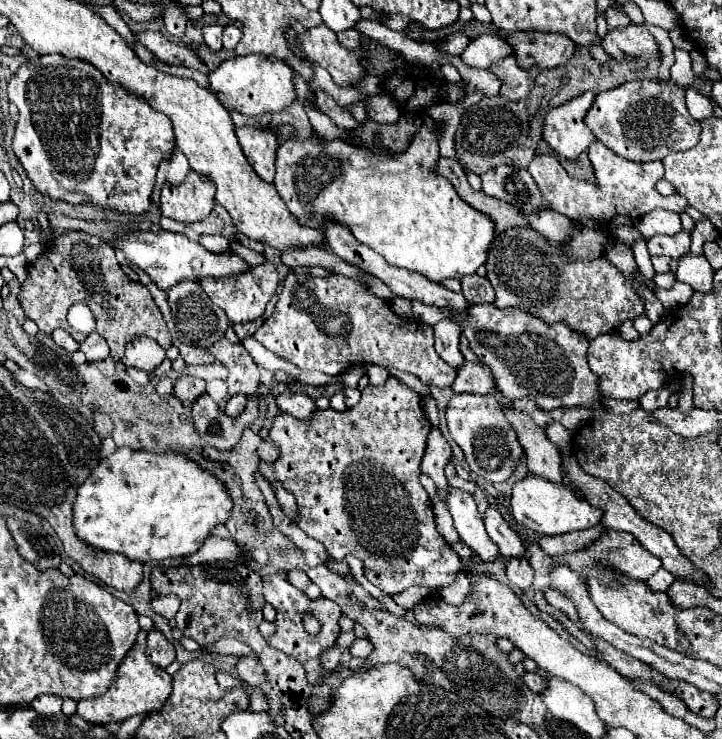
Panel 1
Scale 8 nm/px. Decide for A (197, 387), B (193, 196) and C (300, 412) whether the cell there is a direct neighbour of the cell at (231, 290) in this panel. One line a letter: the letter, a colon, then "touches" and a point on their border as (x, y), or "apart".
A: apart
B: apart
C: apart

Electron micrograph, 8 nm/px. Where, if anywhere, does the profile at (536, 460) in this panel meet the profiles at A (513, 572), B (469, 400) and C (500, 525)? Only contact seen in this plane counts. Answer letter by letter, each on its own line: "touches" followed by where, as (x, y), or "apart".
A: apart
B: touches (513, 430)
C: apart

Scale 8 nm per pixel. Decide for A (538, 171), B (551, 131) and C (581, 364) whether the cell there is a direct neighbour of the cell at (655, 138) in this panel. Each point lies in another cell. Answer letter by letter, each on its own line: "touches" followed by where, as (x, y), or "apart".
A: touches (622, 156)
B: touches (585, 115)
C: apart

